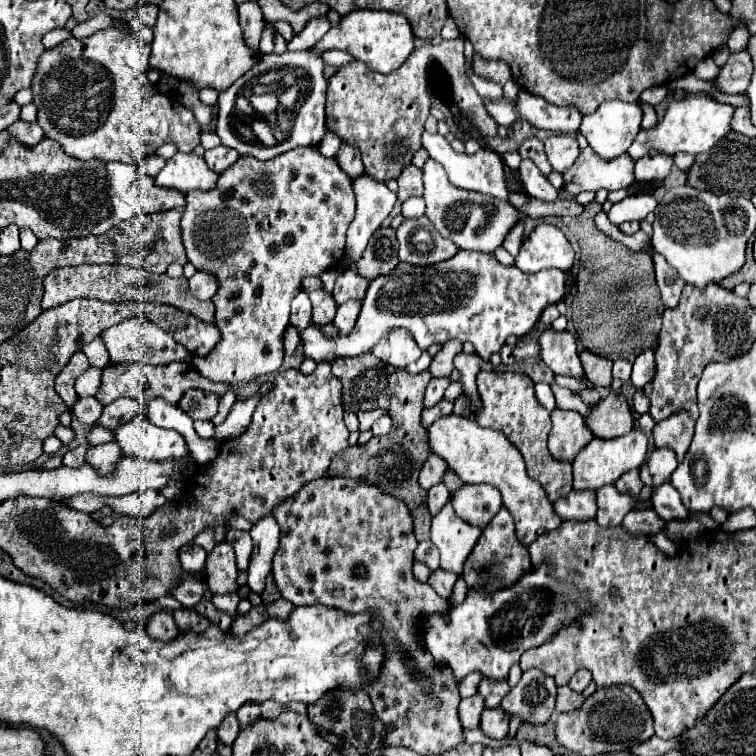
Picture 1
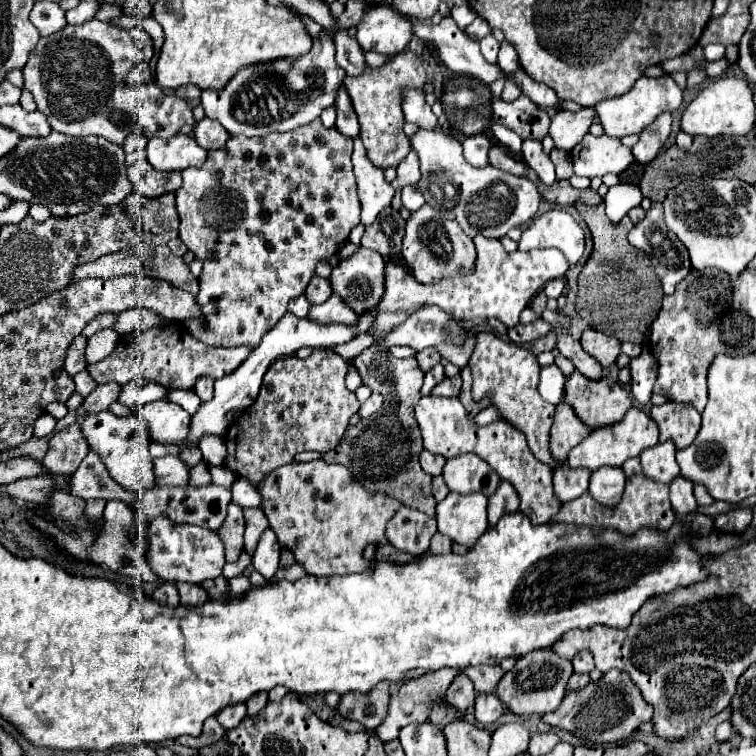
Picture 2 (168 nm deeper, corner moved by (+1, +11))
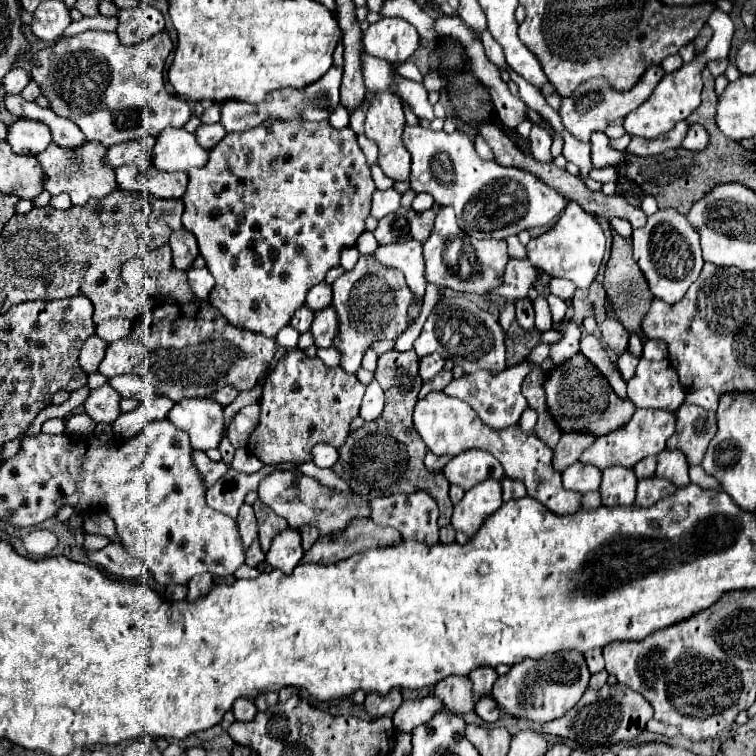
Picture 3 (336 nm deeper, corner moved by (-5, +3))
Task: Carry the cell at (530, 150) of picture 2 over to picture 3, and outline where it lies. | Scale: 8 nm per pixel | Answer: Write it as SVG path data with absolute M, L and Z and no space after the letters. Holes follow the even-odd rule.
M532 126L530 130L530 150L534 154L536 160L542 160L542 162L552 162L552 156L550 156L550 146L552 146L552 136L540 128L540 126Z

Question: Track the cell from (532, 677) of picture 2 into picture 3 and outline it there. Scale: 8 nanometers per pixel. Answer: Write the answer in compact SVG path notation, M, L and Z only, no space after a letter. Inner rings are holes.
M570 650L554 656L544 656L538 660L522 660L510 668L508 674L498 676L492 688L492 698L498 706L516 718L528 718L538 724L554 720L566 714L586 692L590 672L582 652Z

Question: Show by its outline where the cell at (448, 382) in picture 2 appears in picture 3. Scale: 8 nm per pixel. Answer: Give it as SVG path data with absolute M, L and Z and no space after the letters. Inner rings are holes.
M522 362L522 364L516 364L512 368L504 368L502 372L496 372L496 374L486 372L486 370L478 370L474 374L464 374L460 378L454 378L444 388L444 392L448 396L454 396L454 398L460 398L460 400L468 402L488 426L492 426L496 430L502 430L502 428L508 428L512 424L518 424L522 412L528 408L524 404L524 396L520 394L520 386L522 386L522 380L528 376L528 372L534 366L530 362Z

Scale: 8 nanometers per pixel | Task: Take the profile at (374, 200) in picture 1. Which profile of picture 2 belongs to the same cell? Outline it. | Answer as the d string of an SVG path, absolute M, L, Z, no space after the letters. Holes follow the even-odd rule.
M360 138L354 140L354 154L352 154L352 164L354 164L354 176L358 184L358 198L362 204L362 214L360 222L364 226L370 226L374 218L378 216L380 210L390 206L390 200L394 196L392 186L384 178L384 170L374 166L360 142Z

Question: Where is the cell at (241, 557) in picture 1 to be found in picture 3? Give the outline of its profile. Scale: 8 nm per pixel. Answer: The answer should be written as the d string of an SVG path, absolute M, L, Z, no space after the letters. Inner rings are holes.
M260 500L254 502L254 512L256 512L256 518L258 518L258 526L260 526L260 544L262 544L262 550L266 552L272 544L272 538L278 532L288 528L288 522L286 522L286 518L278 516L272 508L268 508Z

